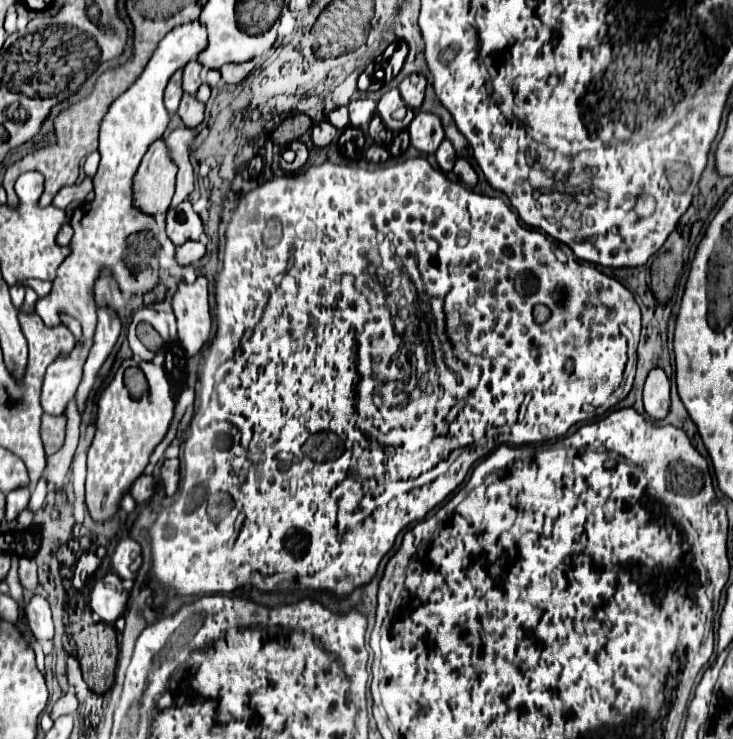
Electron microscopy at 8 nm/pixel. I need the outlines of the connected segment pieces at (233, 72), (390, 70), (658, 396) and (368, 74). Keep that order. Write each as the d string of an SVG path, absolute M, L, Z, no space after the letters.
M253 60L245 62L245 64L225 64L219 72L221 72L221 78L225 84L239 84L251 74L253 66L255 66Z
M397 40L390 44L383 55L387 55L387 59L381 65L384 72L384 82L391 81L400 72L404 61L408 54L408 45L403 40Z
M653 368L649 372L643 388L643 406L653 420L663 420L669 414L671 408L669 386L671 386L669 378L661 368Z
M371 63L357 80L357 87L361 91L367 91L368 87L373 83L372 75L375 72L375 64Z

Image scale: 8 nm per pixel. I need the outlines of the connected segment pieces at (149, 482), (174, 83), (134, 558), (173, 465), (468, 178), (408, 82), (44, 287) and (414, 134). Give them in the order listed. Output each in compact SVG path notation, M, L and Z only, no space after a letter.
M139 476L139 478L133 482L129 494L133 496L135 502L147 502L147 500L153 496L153 490L155 490L155 480L153 480L153 476Z
M177 70L171 76L171 80L169 80L167 88L165 88L165 100L163 102L165 102L165 108L167 108L169 114L175 114L177 112L179 100L183 96L183 90L181 90L181 74L183 74L183 70Z
M131 538L121 540L111 554L111 568L121 580L133 580L141 568L141 562L141 546Z
M179 458L165 460L161 466L161 486L163 486L165 494L173 496L177 482L179 482Z
M457 158L455 168L453 168L453 174L455 174L461 182L465 182L467 186L475 186L475 184L477 184L477 172L475 172L473 166L471 166L467 160L463 160L463 158Z
M409 74L399 84L399 92L401 92L403 100L411 108L419 108L421 102L423 102L423 94L425 94L425 76L421 76L421 74Z
M29 279L25 284L29 284L35 292L37 292L37 295L39 298L43 298L51 292L52 289L52 282L50 281L42 281L38 279Z
M419 110L407 130L411 134L411 144L419 152L425 152L425 154L433 154L439 148L441 140L445 138L441 120L433 112L421 112Z

